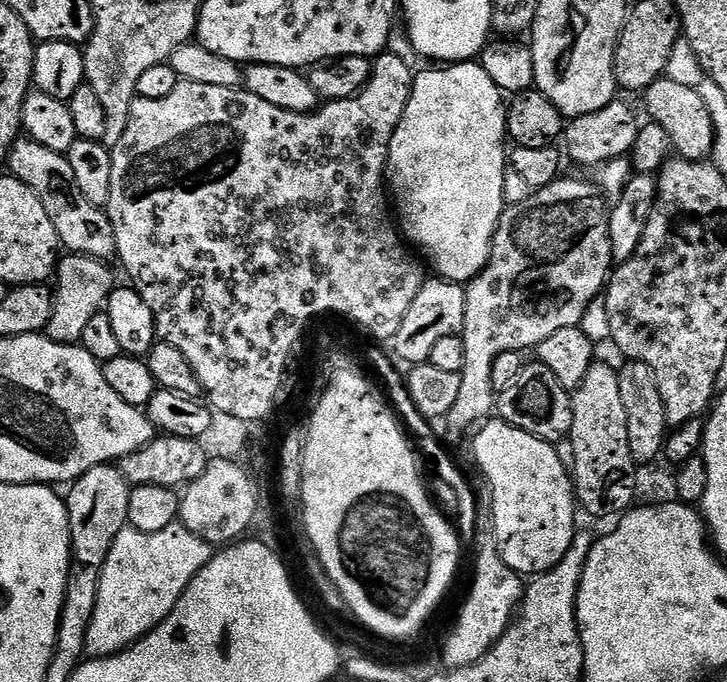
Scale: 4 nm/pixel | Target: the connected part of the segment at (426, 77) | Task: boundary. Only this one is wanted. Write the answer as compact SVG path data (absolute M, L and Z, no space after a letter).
M452 62L447 66L432 66L429 72L424 72L412 81L410 102L406 102L406 110L402 114L402 122L398 122L398 130L394 130L394 138L390 138L388 147L388 171L386 184L390 189L391 199L394 201L394 212L398 217L398 228L405 241L413 249L420 248L419 255L430 265L437 277L453 280L455 284L467 285L478 273L487 268L488 259L492 253L492 239L496 233L496 223L504 213L504 173L506 171L506 100L502 90L486 74L486 70L479 62Z

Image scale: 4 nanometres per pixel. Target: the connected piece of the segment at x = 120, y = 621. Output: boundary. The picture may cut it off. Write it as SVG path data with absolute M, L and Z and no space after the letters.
M179 522L156 533L124 528L122 534L114 538L110 558L106 558L106 566L102 570L94 618L90 618L90 630L86 630L85 657L116 656L156 629L170 610L174 610L178 598L182 598L186 586L198 574L198 570L202 570L213 555L213 545L205 542L201 536L195 536Z

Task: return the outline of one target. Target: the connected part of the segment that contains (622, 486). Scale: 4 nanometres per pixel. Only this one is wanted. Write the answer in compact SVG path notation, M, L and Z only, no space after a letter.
M594 362L582 378L582 386L571 393L572 430L570 439L575 449L571 475L581 509L592 516L619 517L629 511L637 499L635 478L637 464L630 454L630 434L626 434L626 410L618 390L619 371L608 364Z

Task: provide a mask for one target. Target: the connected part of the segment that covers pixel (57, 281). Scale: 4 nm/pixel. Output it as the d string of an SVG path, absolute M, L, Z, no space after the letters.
M68 254L57 263L54 273L54 314L50 318L46 334L59 344L75 344L82 338L90 318L105 311L114 287L109 265L89 256Z

